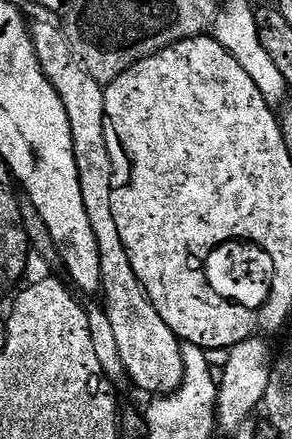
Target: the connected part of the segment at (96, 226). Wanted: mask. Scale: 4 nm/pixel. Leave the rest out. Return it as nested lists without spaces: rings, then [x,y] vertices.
[[[34,22],[30,23],[31,39],[35,45],[35,51],[39,57],[41,68],[45,72],[45,76],[53,84],[53,88],[57,88],[57,96],[61,96],[61,104],[65,104],[65,112],[69,116],[69,128],[73,132],[73,156],[77,160],[77,176],[81,180],[81,197],[85,199],[85,212],[89,212],[89,224],[93,224],[93,236],[97,236],[97,248],[101,252],[101,291],[102,301],[105,303],[105,309],[109,316],[109,324],[113,324],[113,333],[117,339],[117,348],[121,351],[121,360],[125,364],[127,377],[133,383],[136,382],[143,390],[148,390],[148,395],[162,396],[170,394],[172,390],[178,386],[179,381],[183,379],[183,361],[181,360],[181,339],[173,333],[169,328],[169,324],[165,324],[165,320],[161,320],[161,316],[157,312],[157,308],[151,302],[151,297],[145,292],[145,288],[137,280],[137,276],[133,272],[133,264],[129,264],[129,252],[125,252],[125,244],[121,244],[121,232],[117,232],[117,220],[113,220],[113,204],[111,203],[111,191],[115,189],[113,184],[113,164],[109,164],[109,144],[105,144],[105,100],[103,99],[104,87],[97,81],[93,80],[93,76],[89,76],[89,72],[79,63],[73,48],[69,44],[67,35],[63,33],[58,25],[55,26],[51,22]]]

